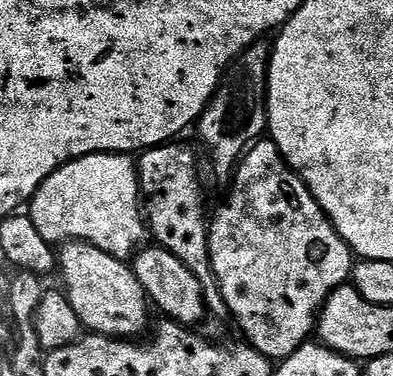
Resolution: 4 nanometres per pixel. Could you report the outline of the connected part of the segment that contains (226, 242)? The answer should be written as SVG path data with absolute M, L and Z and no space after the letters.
M261 140L253 142L244 152L240 165L236 167L231 179L232 191L228 194L228 199L224 202L224 207L217 212L216 218L211 219L208 227L208 243L210 244L210 260L214 268L214 276L220 285L222 300L224 301L227 313L236 317L236 322L240 325L243 337L249 346L262 352L269 360L283 360L290 357L298 347L313 337L318 321L318 315L324 309L324 302L342 285L351 279L354 265L354 255L352 249L338 236L338 232L333 228L332 221L322 212L318 200L314 200L312 193L306 188L304 181L299 178L288 166L287 160L280 155L280 150L271 140Z

